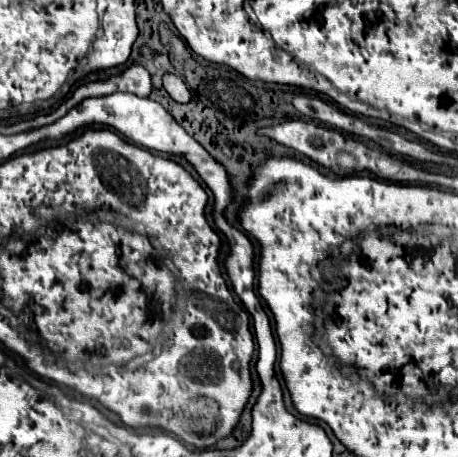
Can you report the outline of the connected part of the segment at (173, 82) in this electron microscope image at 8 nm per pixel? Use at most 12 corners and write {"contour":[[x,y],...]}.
{"contour":[[167,73],[163,87],[177,103],[189,103],[191,91],[177,75]]}

